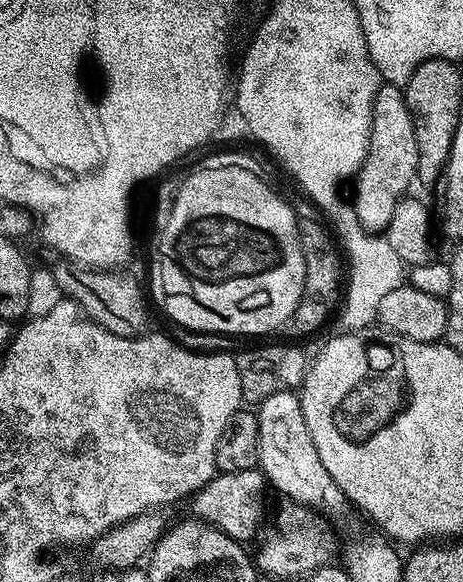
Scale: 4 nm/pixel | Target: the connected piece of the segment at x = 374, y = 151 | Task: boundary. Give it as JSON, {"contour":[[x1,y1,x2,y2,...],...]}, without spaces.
{"contour":[[382,85,373,105,369,147,352,183,353,194,351,190,353,211,357,213,363,229,381,232,389,225,395,208,401,203,401,199,406,197,408,190,405,189,409,186,409,178,411,182,411,171,416,165,415,128,402,87]]}

